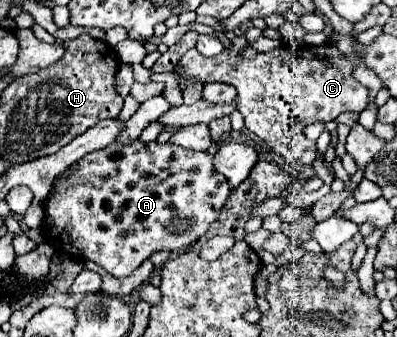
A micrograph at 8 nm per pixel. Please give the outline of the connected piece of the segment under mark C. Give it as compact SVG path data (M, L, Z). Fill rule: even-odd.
M243 35L231 39L233 49L225 49L217 57L203 57L197 49L189 49L179 61L183 75L193 83L223 81L237 89L237 109L245 117L245 127L261 137L275 153L281 153L291 165L311 165L316 159L316 144L308 141L303 129L315 121L333 121L337 113L361 113L369 103L369 89L353 79L353 65L331 43L325 45L281 45L255 59L239 59L239 51L247 45Z

